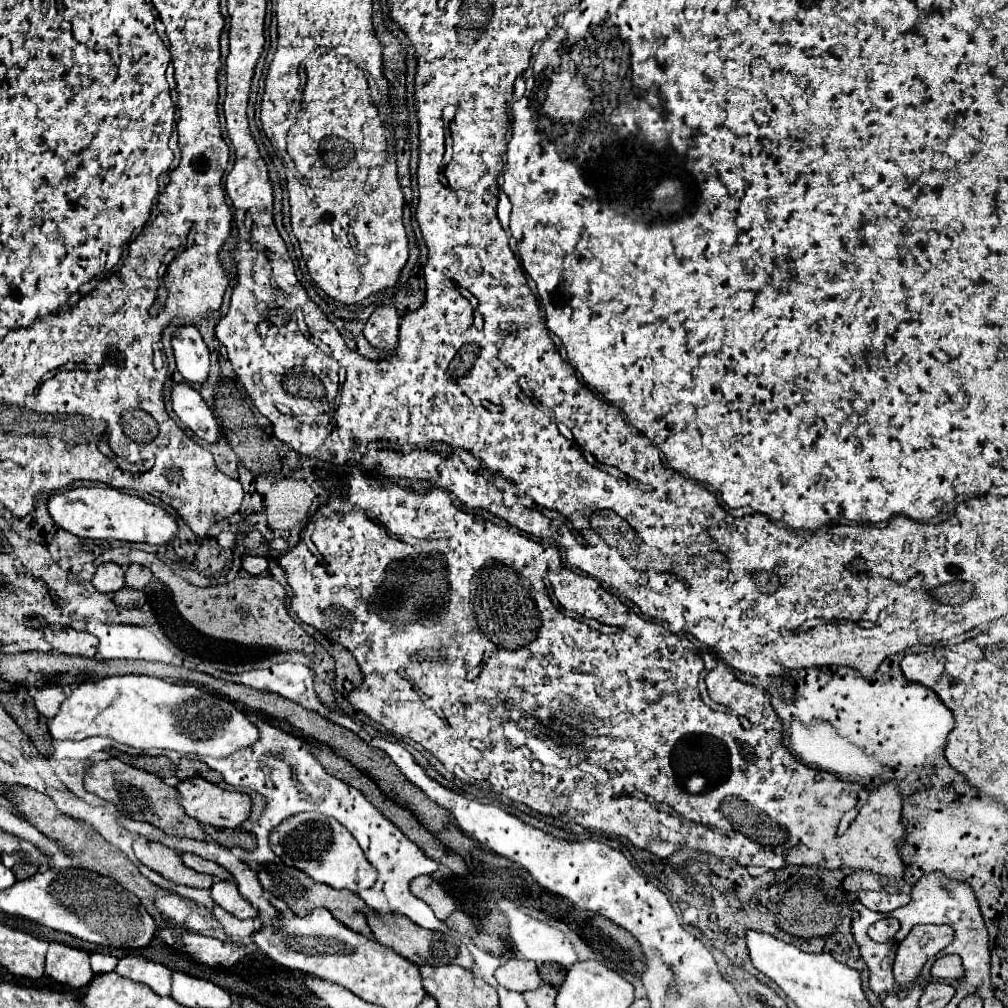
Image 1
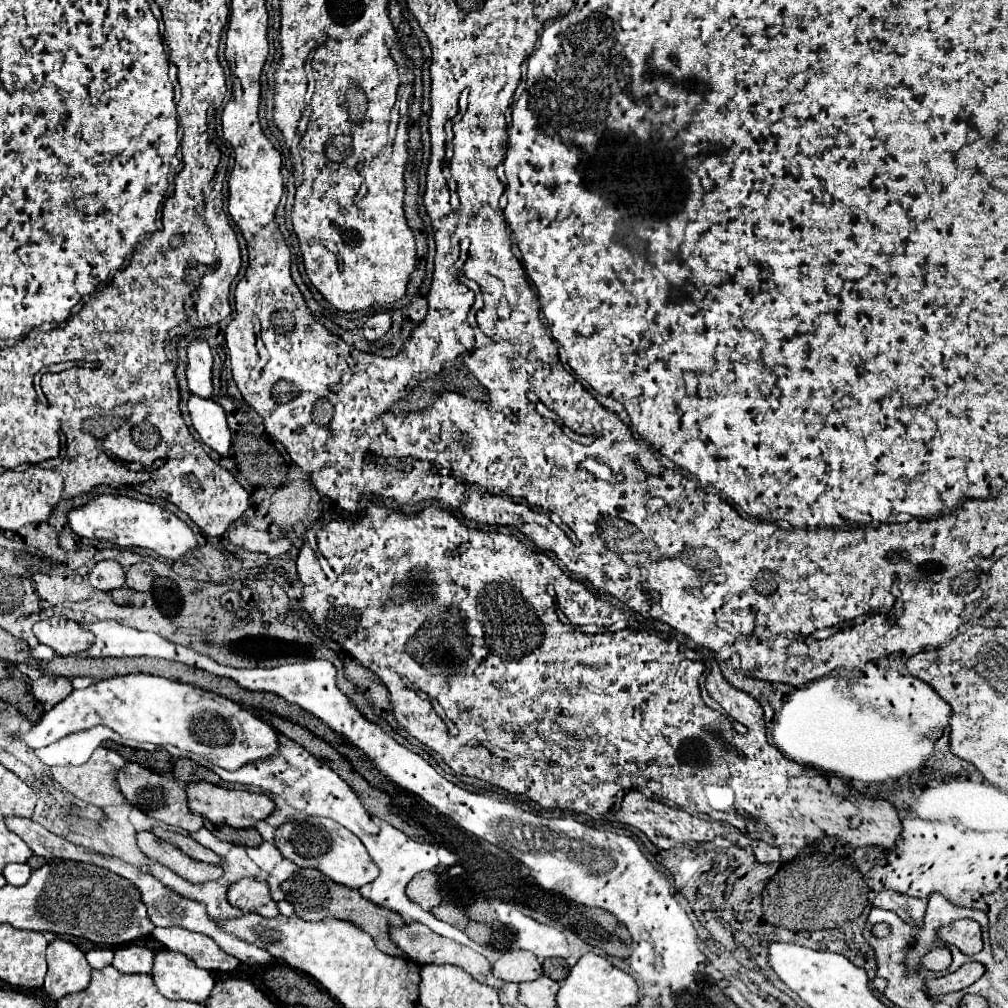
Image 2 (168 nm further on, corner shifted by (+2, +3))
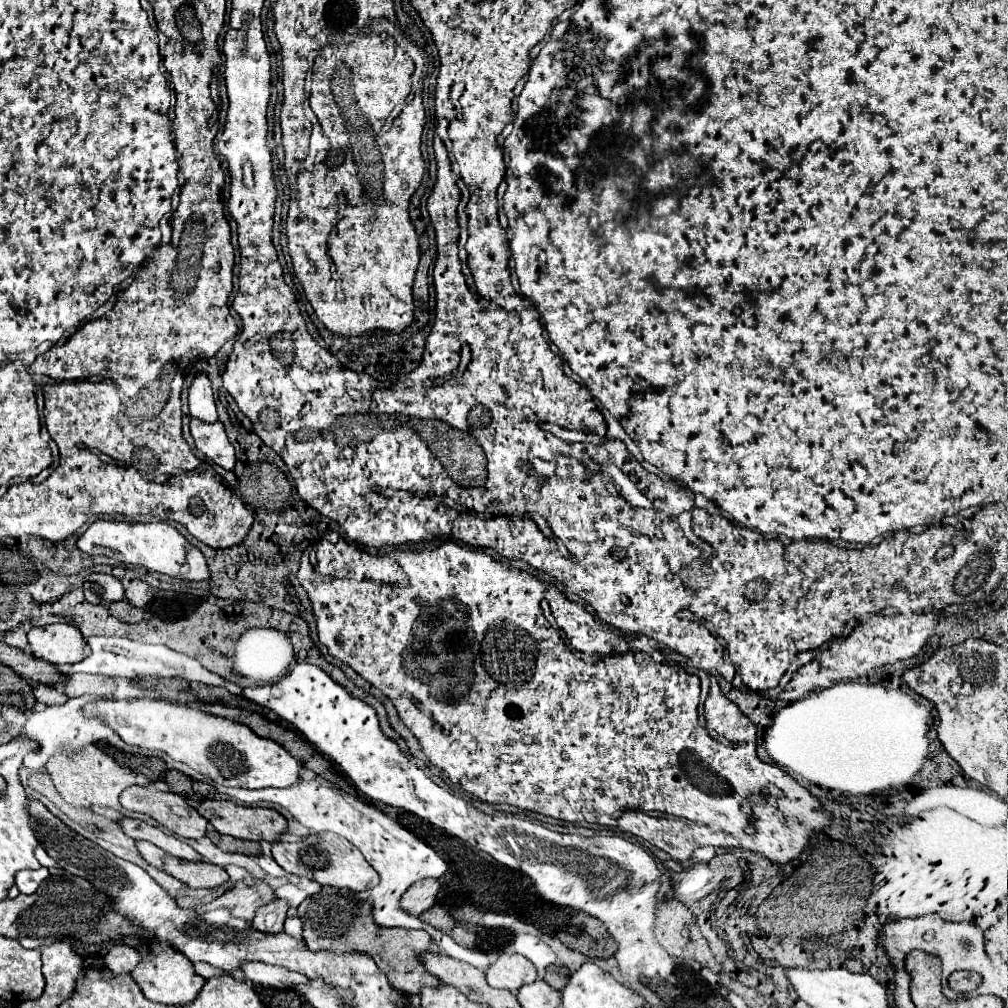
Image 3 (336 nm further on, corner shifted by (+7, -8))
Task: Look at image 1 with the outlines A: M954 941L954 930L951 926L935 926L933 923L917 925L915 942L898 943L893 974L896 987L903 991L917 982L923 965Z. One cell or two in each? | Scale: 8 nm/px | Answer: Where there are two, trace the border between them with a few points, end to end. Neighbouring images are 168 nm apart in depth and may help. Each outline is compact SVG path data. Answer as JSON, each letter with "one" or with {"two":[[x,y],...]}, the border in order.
{"A":"one"}

